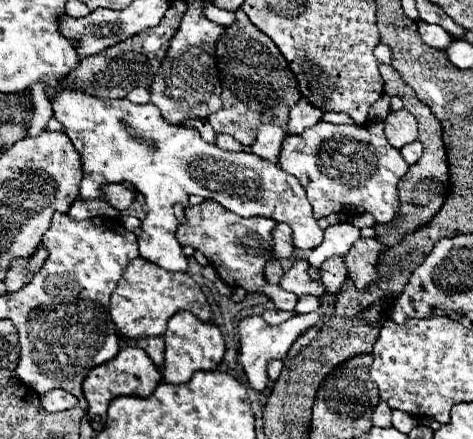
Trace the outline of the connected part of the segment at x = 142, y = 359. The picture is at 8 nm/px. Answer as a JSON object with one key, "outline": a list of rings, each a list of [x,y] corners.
{"outline":[[[137,345],[121,347],[121,351],[117,353],[115,359],[107,361],[103,365],[97,365],[87,375],[87,379],[83,381],[83,395],[89,403],[89,417],[101,417],[103,419],[109,403],[115,397],[121,397],[121,395],[149,397],[155,391],[155,387],[159,385],[159,381],[161,381],[159,369],[155,367],[155,363],[149,359],[149,355],[141,347],[137,347]]]}

